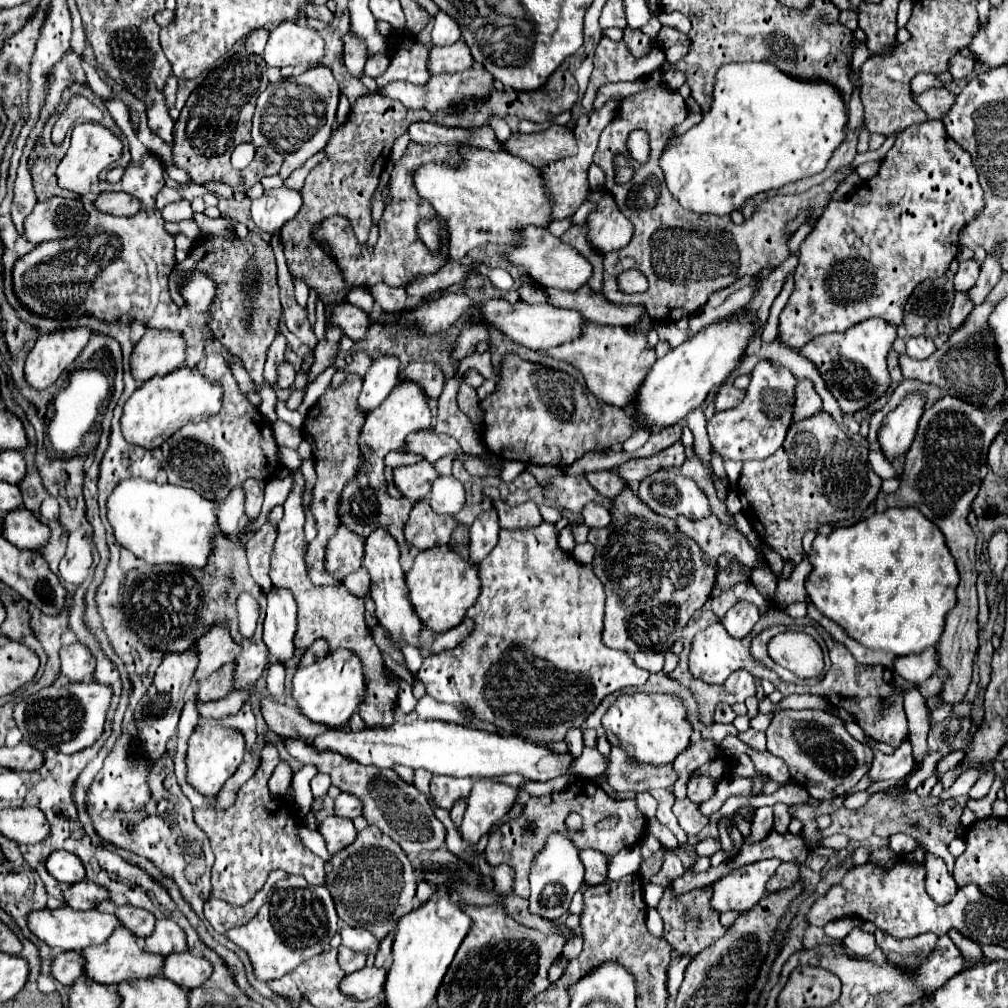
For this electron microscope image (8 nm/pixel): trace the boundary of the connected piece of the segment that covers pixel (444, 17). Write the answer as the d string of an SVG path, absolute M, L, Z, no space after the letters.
M438 13L432 29L432 41L434 45L452 45L460 39L458 23L448 13Z

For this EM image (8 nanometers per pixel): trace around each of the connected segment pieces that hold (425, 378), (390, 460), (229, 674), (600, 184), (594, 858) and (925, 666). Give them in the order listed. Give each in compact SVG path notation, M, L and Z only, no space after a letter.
M416 361L406 365L406 369L400 371L400 379L418 383L426 391L426 395L432 399L438 399L444 389L444 373L440 365L432 361Z
M388 453L386 455L386 459L384 459L384 463L386 463L386 467L400 467L402 463L414 463L414 461L420 461L422 457L418 457L418 455L408 455L408 453Z
M222 665L218 671L214 671L210 677L200 681L198 689L198 699L208 703L208 701L218 701L226 697L234 689L234 665Z
M592 163L588 169L588 182L590 189L603 190L605 184L605 173L600 167Z
M596 849L580 851L580 859L586 869L586 885L600 885L608 877L608 857L604 853L596 853Z
M934 647L922 651L920 655L906 655L906 657L894 659L894 673L912 685L918 685L928 677L932 677L936 669L938 669L938 663L936 663Z

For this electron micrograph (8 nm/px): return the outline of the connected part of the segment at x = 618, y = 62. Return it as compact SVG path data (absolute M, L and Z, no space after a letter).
M604 35L594 53L594 71L590 75L590 85L582 97L582 107L586 111L594 111L596 91L602 85L616 83L616 81L634 81L642 75L648 75L660 69L662 59L664 55L660 49L652 49L648 57L636 59L630 55L624 41L616 43Z

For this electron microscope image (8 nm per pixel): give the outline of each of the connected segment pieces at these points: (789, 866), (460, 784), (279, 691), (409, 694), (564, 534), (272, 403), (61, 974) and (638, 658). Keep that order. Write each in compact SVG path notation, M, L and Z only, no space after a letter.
M794 861L782 863L782 865L776 869L774 877L770 877L770 881L766 883L766 891L768 891L768 893L782 891L782 889L790 887L798 877L800 877L800 863L794 863Z
M434 775L430 781L430 795L434 797L434 801L444 807L444 809L452 809L454 801L458 801L460 797L468 797L472 787L472 779L464 777L464 779L452 779L452 777L442 777L442 775Z
M272 663L266 669L266 687L270 691L272 699L278 699L284 695L284 665Z
M402 679L399 681L398 707L400 707L404 713L410 713L410 711L414 711L414 707L416 707L418 701L416 701L416 697L413 695L412 687Z
M568 525L566 529L562 529L562 531L560 531L560 547L562 547L564 551L568 551L568 553L572 553L572 549L574 549L574 545L576 545L572 529L574 529L574 527L572 527L572 525Z
M264 385L264 387L258 387L258 393L262 397L262 405L260 405L262 417L270 423L276 423L278 415L276 415L276 393L274 393L274 389Z
M56 951L52 963L52 975L62 985L74 985L78 977L86 977L82 969L82 955L76 951Z
M638 651L632 655L636 665L650 671L650 673L658 673L664 667L664 655L662 653L646 653L646 651Z

